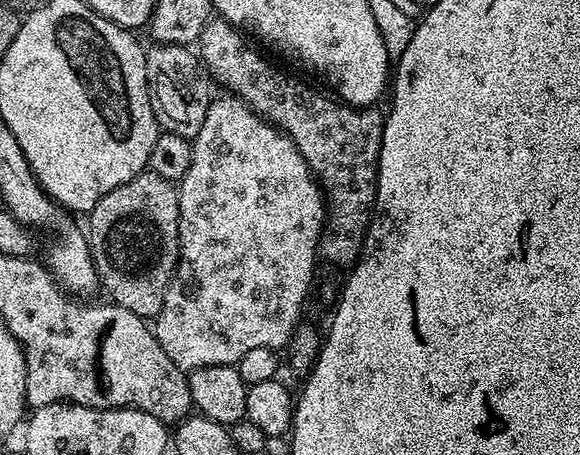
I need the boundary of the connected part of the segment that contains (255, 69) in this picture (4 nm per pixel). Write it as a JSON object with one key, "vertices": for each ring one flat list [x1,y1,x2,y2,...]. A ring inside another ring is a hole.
{"vertices":[[210,19,205,23,204,29,200,32,200,39,198,42,198,48,200,48,200,53,198,49,198,57,202,62,205,70,210,74,211,80,216,81,220,85,225,85,227,92,229,94,235,95,243,99,248,106,255,113,259,113,261,117,266,121,272,122,281,133,286,134,288,138,296,145,297,151,301,153,306,159,306,163,310,168,312,168,312,175,320,182,321,190,326,198,326,217,330,222,330,232,327,234,326,239,321,240,319,252,328,261,333,261,336,265,345,265,345,267,351,266,355,262,356,258,359,257,361,249,364,248,364,236,368,233,368,224,372,221,372,211,376,207,376,172,378,171,378,163,380,162,380,148,382,147,382,131,384,130,384,118,385,114,383,112,379,113,379,108,376,107,353,107,350,105,345,105,343,101,339,99,333,99,331,96,323,97,320,93,315,93,308,85,303,85,296,77,287,77,280,69,275,69,262,54,256,49,251,49,247,45,245,34,241,30,235,29,230,22,223,19]]}

